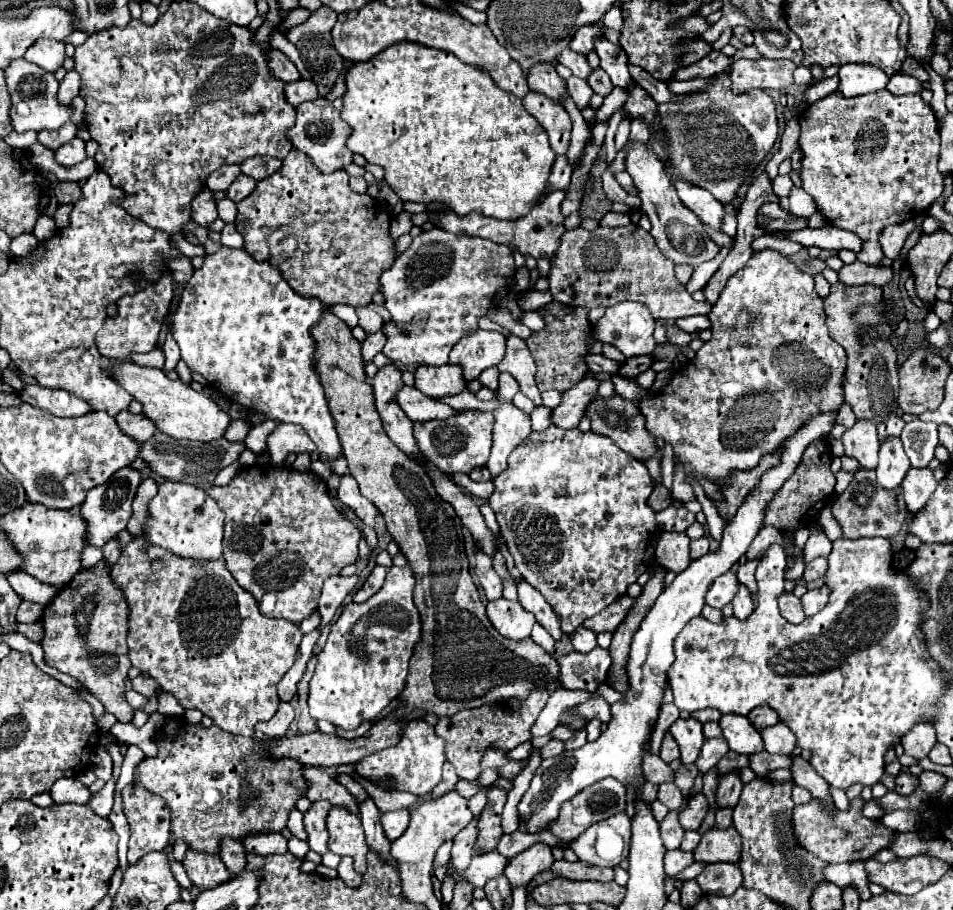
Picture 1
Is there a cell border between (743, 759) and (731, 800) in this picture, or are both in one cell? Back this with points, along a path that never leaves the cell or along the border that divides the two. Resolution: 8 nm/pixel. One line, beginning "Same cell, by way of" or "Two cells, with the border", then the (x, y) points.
Two cells, with the border (719, 783), (723, 774), (733, 772), (737, 768), (740, 770)

